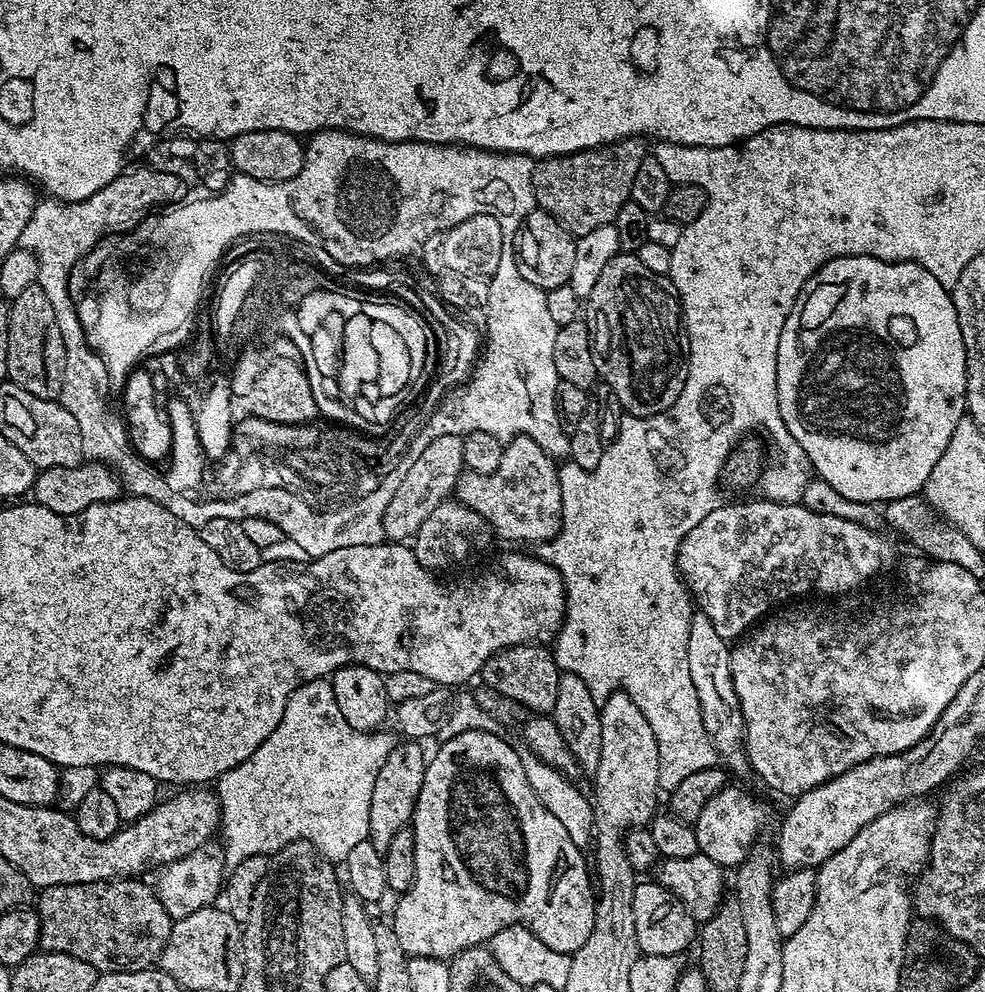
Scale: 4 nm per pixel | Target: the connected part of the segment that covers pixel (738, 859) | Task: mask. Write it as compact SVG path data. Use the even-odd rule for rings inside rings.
M735 786L718 790L718 794L714 794L714 798L706 802L706 806L702 806L702 814L698 814L694 825L700 855L714 858L714 862L718 862L725 870L735 870L761 839L760 827L763 824L764 808L750 793Z

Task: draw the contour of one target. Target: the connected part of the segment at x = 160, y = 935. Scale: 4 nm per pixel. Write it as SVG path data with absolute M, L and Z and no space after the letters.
M140 878L104 880L89 884L63 884L50 886L39 893L40 948L46 952L70 954L70 958L82 958L90 962L97 973L140 972L153 967L159 961L162 950L172 933L173 918L156 897L151 883L143 884Z

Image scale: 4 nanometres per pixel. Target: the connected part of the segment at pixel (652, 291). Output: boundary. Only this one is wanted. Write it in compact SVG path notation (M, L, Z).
M620 251L606 262L586 304L592 307L590 331L596 374L618 394L621 409L630 416L653 416L674 406L688 369L682 347L680 297L672 279L654 273L636 254Z

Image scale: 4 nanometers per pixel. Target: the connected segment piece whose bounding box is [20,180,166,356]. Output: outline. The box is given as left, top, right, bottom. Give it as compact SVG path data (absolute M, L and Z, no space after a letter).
M115 180L110 182L108 188L98 190L96 197L91 196L73 204L65 204L63 200L51 198L41 199L35 210L32 211L30 222L26 222L26 230L22 230L20 235L20 244L36 256L38 262L36 279L42 286L42 290L46 290L46 298L50 298L50 306L54 306L54 318L58 318L58 330L64 332L66 356L80 356L80 352L84 352L84 356L92 356L96 353L89 346L88 339L84 337L84 330L80 326L80 319L76 313L76 305L70 295L67 277L73 268L81 263L80 259L83 256L87 257L98 242L121 231L119 222L112 220L112 216L119 214L120 203L123 200L125 200L124 208L128 211L132 222L143 220L153 209L163 209L166 204L160 196L153 198L153 206L148 200L136 200L136 196L132 192L123 196L120 193L121 186L121 181Z

